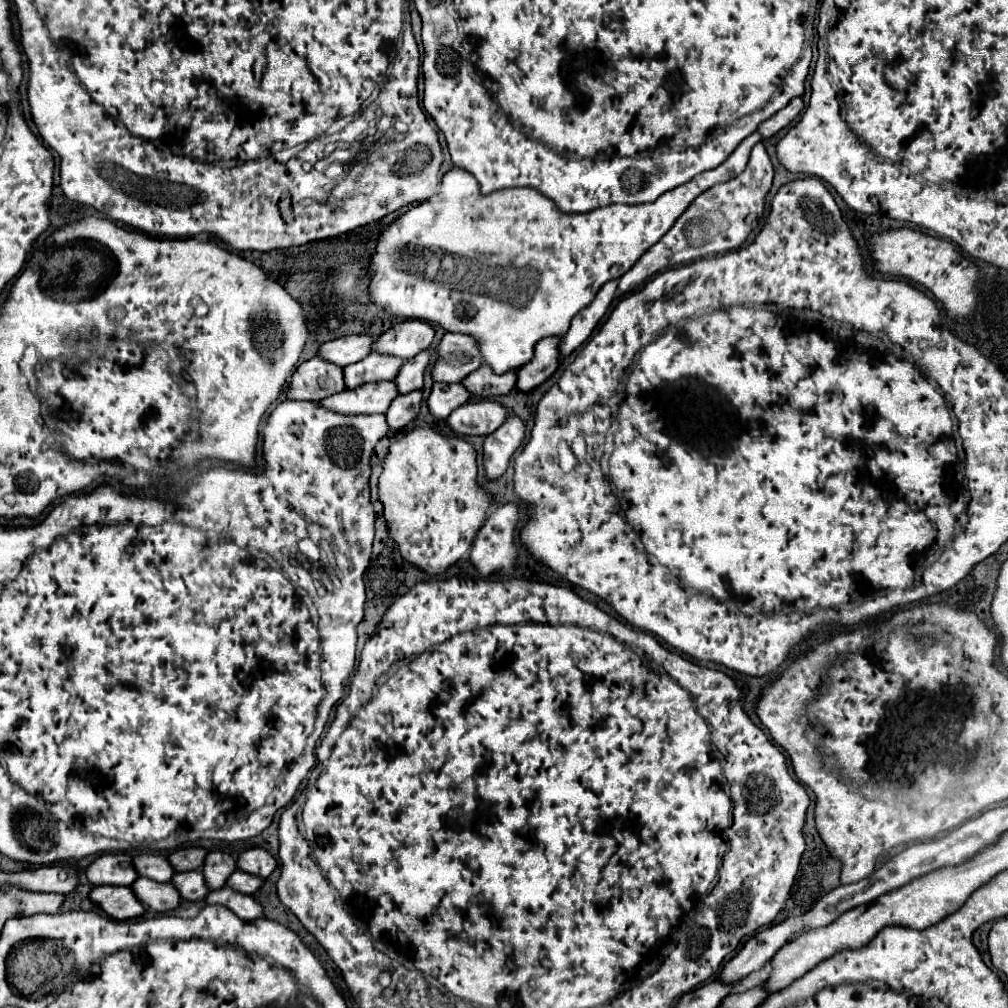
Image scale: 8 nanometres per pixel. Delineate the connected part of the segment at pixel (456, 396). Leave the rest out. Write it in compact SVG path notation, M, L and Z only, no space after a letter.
M434 383L428 397L428 409L432 417L446 419L456 407L464 405L468 399L468 391L458 383Z

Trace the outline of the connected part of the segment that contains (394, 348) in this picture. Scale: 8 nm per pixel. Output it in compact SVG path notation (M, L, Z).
M412 319L412 321L402 321L396 323L392 329L376 337L372 343L374 353L382 355L392 355L400 359L412 359L420 351L424 351L434 339L434 331L428 323Z

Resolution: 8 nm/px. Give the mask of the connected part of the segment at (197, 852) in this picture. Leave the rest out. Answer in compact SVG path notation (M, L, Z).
M186 847L186 849L178 849L170 853L168 861L174 871L194 871L202 867L206 853L208 851L202 847Z

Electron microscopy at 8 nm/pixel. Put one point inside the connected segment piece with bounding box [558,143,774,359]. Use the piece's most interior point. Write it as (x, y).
(721, 219)

